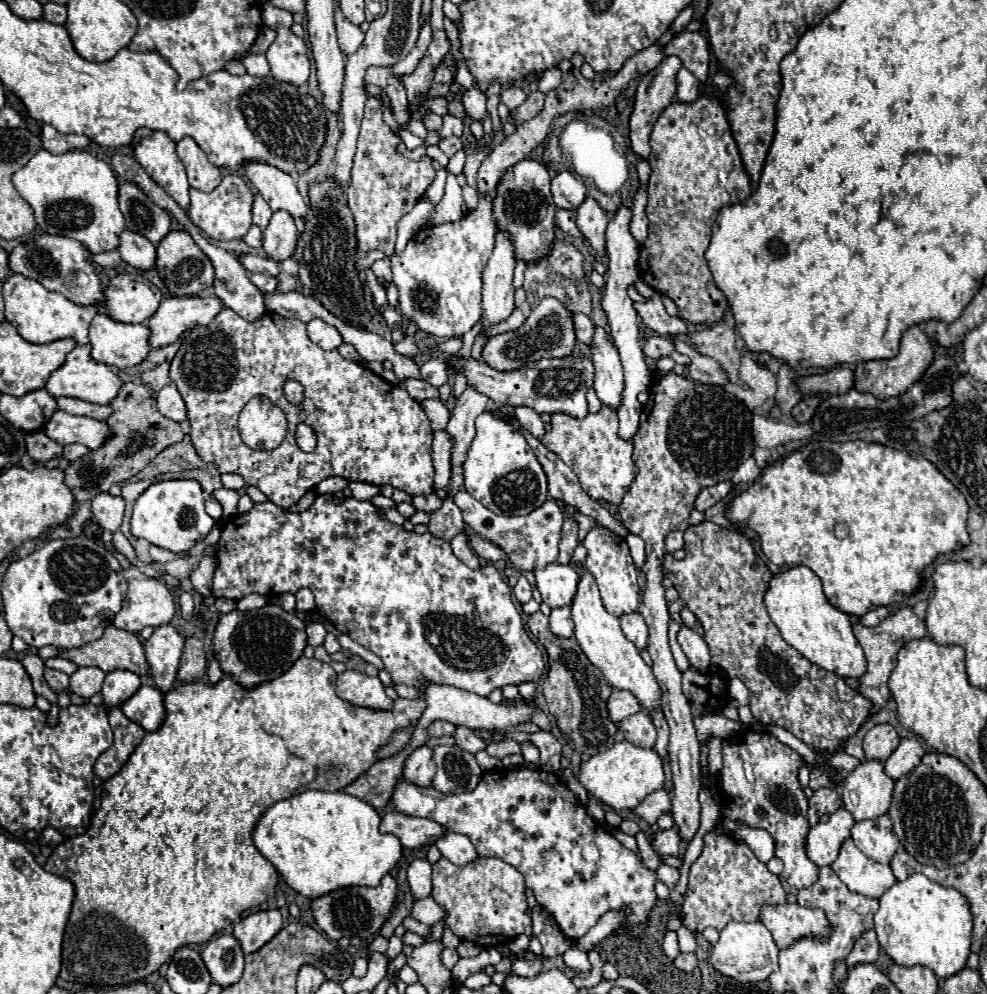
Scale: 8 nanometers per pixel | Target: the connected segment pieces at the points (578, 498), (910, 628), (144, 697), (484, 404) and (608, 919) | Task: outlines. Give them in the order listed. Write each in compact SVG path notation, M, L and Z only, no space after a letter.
M522 426L518 428L518 432L526 438L528 446L534 450L538 462L542 464L546 476L548 476L548 492L552 486L552 498L554 500L562 500L566 504L572 504L578 512L592 516L600 526L612 530L616 536L626 538L630 532L624 528L624 524L620 520L616 520L600 502L588 498L580 486L578 486L578 478L572 472L570 466L566 466L556 454L552 454L538 438L534 438L532 434L528 434L528 430L524 430Z
M910 606L896 610L892 616L884 618L878 626L868 628L858 622L854 626L854 636L858 638L860 646L864 648L866 660L868 660L868 674L864 674L864 678L860 678L860 694L864 694L868 700L872 700L874 710L878 712L890 698L890 688L888 688L888 678L896 666L896 654L900 650L900 646L904 646L904 642L912 640L912 638L924 638L926 636L926 624L924 620L920 620Z
M142 686L130 700L120 706L120 710L146 732L156 732L166 718L164 694L154 686Z
M466 386L464 394L456 400L454 414L446 426L446 432L454 436L454 450L452 450L452 482L448 486L448 494L454 494L462 488L464 478L460 478L460 462L464 462L464 454L472 444L476 434L474 420L488 408L488 396L480 394L474 386Z
M610 910L610 912L606 912L606 914L598 920L598 924L588 930L588 934L584 934L582 938L578 938L578 940L574 942L574 946L576 946L578 950L582 950L582 952L588 952L592 946L596 946L596 944L598 944L600 940L604 940L608 934L616 932L616 928L622 924L620 920L622 920L622 922L626 920L626 912L624 912L624 910Z

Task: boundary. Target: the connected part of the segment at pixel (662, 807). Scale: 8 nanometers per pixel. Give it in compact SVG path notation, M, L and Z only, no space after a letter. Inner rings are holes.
M656 790L652 794L648 794L636 808L632 808L632 812L636 816L640 816L642 820L646 820L650 826L656 824L658 816L664 812L670 812L670 796L666 794L666 790Z

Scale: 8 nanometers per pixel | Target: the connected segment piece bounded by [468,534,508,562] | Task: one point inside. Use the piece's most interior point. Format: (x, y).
(484, 549)

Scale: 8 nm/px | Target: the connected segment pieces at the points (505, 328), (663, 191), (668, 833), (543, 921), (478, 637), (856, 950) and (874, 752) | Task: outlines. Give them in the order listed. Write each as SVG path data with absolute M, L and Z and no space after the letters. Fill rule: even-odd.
M516 308L514 312L512 312L512 316L506 320L506 322L502 322L502 324L496 324L496 326L492 326L490 328L490 336L496 336L496 334L502 334L502 332L510 332L510 330L518 330L522 324L524 324L524 314L522 314L522 310L520 308Z
M718 94L700 96L696 102L672 102L656 120L650 136L652 154L648 158L652 174L648 182L648 238L640 246L638 268L642 278L660 294L668 296L678 306L678 318L692 324L718 324L724 318L728 302L712 282L712 274L704 260L710 244L710 230L722 206L742 202L752 194L750 178L744 170L740 152L732 138L726 112L718 102Z
M676 828L658 832L656 838L650 840L650 844L658 854L664 854L664 856L678 856L680 854L680 836L676 834Z
M534 906L532 908L532 926L534 926L534 936L540 940L544 948L544 956L558 956L564 954L572 942L560 932L560 928L552 922L552 916L542 908Z
M318 494L314 504L306 512L300 512L300 514L284 512L282 508L274 506L272 502L254 504L254 508L250 512L234 516L224 526L220 542L216 544L216 558L218 558L218 566L216 566L214 584L212 584L212 594L216 598L240 600L248 594L278 596L282 592L298 592L300 588L310 588L314 594L314 600L316 600L316 612L322 614L324 618L328 618L338 632L348 634L354 642L358 642L360 646L364 646L370 652L374 652L376 656L380 656L384 662L384 668L390 672L392 680L398 684L406 684L416 690L420 690L428 684L448 684L448 686L466 690L466 692L474 692L478 696L488 696L494 688L502 688L506 684L534 682L546 670L542 650L530 640L530 636L522 628L522 618L520 618L516 606L512 604L512 588L504 582L504 576L492 564L486 564L478 570L468 568L454 556L450 542L434 538L430 532L426 532L426 534L406 532L402 526L392 524L390 520L382 518L382 508L374 506L372 502L358 502L352 496L346 498L344 502L334 502L334 498L330 494Z
M866 930L860 934L860 938L856 938L852 952L848 954L846 962L848 966L860 964L860 962L876 962L878 960L878 952L880 952L880 944L876 938L874 930Z
M876 724L874 728L870 728L864 736L864 752L868 760L886 760L892 750L896 750L896 746L900 744L900 736L894 730L894 726L890 724Z

